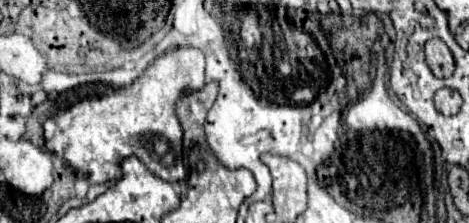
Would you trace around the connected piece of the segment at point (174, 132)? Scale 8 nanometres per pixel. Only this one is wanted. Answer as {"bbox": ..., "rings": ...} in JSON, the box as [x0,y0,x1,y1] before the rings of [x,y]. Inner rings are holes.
{"bbox":[44,49,204,185],"rings":[[[170,49],[162,57],[158,57],[132,85],[116,89],[112,95],[98,97],[98,99],[86,99],[68,109],[59,110],[50,119],[44,121],[44,145],[50,153],[62,157],[68,167],[76,173],[82,173],[90,179],[92,185],[96,183],[108,183],[120,179],[120,161],[136,155],[148,169],[158,175],[160,179],[168,183],[178,183],[186,177],[186,167],[182,159],[182,127],[176,119],[176,101],[186,91],[196,91],[204,87],[204,55],[198,49]],[[154,137],[162,137],[168,143],[168,151],[162,155],[152,153],[154,149]]]}

